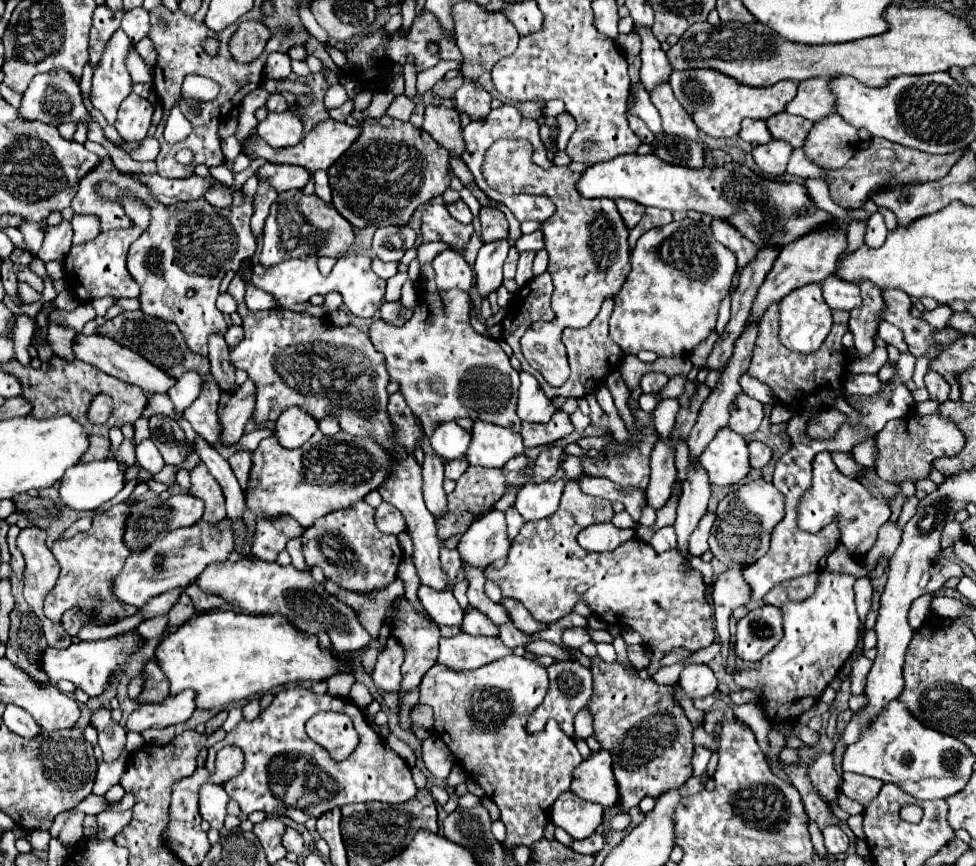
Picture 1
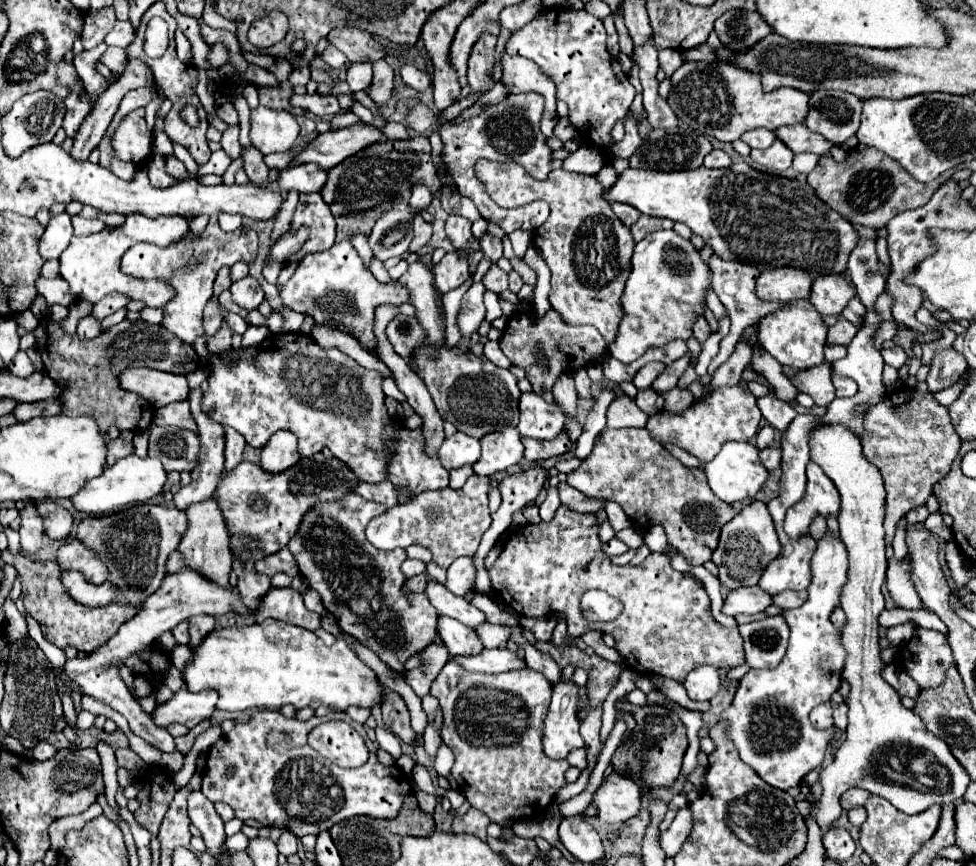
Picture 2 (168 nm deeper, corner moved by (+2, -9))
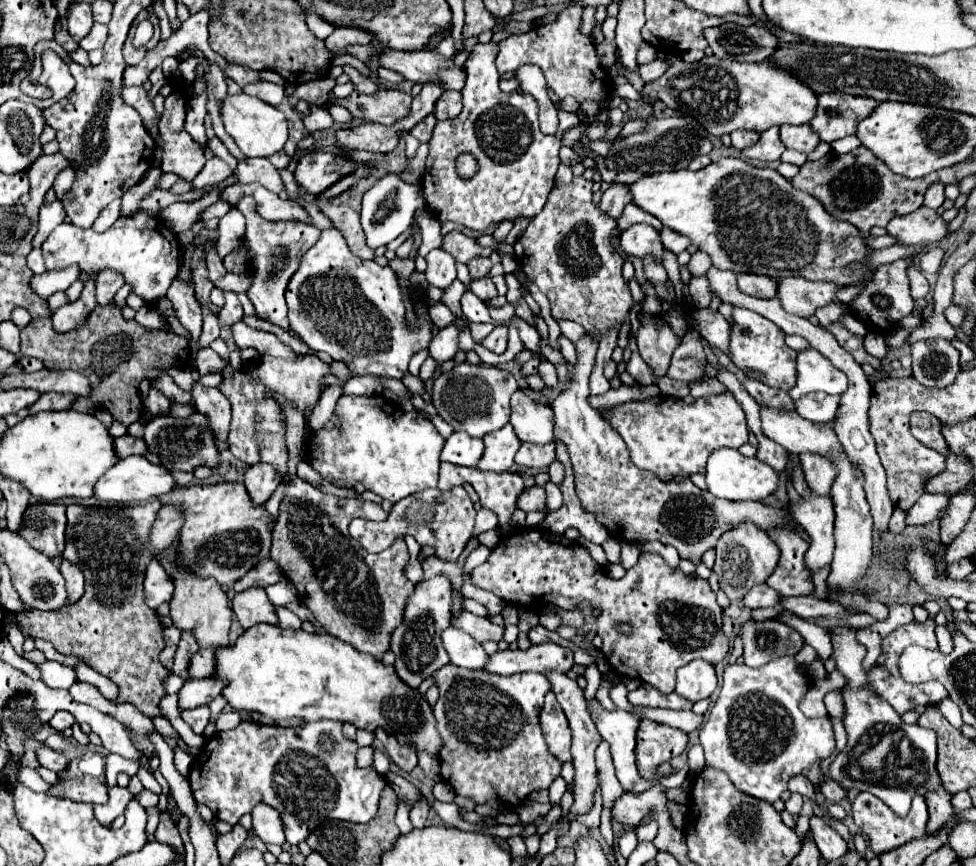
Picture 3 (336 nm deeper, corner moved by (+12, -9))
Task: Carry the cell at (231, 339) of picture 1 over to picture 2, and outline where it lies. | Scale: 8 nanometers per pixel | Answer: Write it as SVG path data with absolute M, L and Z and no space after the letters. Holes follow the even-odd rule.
M222 326L218 330L218 334L210 342L206 342L206 348L208 348L208 352L218 352L218 354L228 352L232 348L232 330Z

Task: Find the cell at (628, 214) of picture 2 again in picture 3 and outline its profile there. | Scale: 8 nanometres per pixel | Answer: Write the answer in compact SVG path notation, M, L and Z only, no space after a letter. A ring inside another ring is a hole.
M614 182L614 184L602 194L600 208L616 220L616 218L622 214L624 206L626 206L630 200L632 200L632 194L630 194L628 184L618 184L618 182Z

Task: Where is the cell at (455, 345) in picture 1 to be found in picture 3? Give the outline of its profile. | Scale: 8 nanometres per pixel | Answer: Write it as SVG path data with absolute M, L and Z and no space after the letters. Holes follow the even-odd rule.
M466 362L454 366L450 372L440 374L434 380L432 404L438 414L454 428L464 430L472 438L482 438L488 432L500 430L510 420L510 396L518 390L514 376L508 370L494 366L470 366Z

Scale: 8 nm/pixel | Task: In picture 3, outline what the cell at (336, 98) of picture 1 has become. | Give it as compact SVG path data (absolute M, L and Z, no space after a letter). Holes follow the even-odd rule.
M254 82L254 84L246 84L244 88L244 94L250 94L250 96L256 96L272 106L278 106L282 100L284 100L284 86L278 86L278 84L272 84L272 82Z

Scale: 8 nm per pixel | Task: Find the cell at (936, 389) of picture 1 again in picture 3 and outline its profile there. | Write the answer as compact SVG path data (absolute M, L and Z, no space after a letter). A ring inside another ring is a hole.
M944 338L914 342L912 346L912 376L928 388L946 388L960 372L960 352Z

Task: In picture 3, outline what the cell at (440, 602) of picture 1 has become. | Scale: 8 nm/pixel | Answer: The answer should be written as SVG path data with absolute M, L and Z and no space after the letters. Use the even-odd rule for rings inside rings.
M450 626L442 634L442 642L454 666L482 670L488 662L488 654L484 652L484 648L476 640L472 640L468 634L464 634L464 630Z

